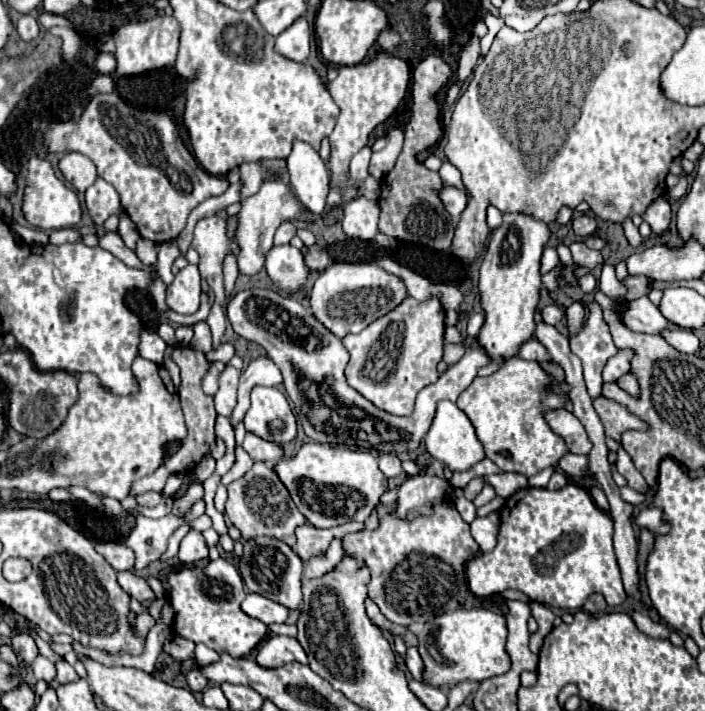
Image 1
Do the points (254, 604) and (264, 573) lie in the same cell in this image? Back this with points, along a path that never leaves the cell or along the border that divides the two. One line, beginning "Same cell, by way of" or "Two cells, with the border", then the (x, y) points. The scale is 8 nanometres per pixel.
Two cells, with the border (248, 592), (260, 594), (260, 596), (264, 596), (268, 600), (283, 604), (291, 611)

